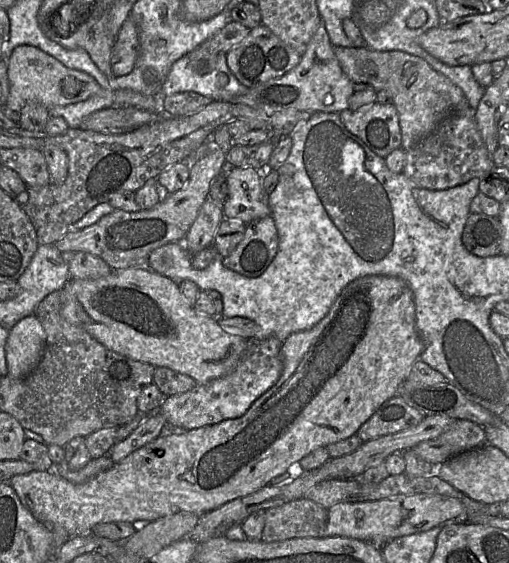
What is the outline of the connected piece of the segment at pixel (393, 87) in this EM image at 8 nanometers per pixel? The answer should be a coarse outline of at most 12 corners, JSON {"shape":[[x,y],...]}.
{"shape":[[334,46],[355,91],[385,90],[407,151],[462,90],[422,58]]}

